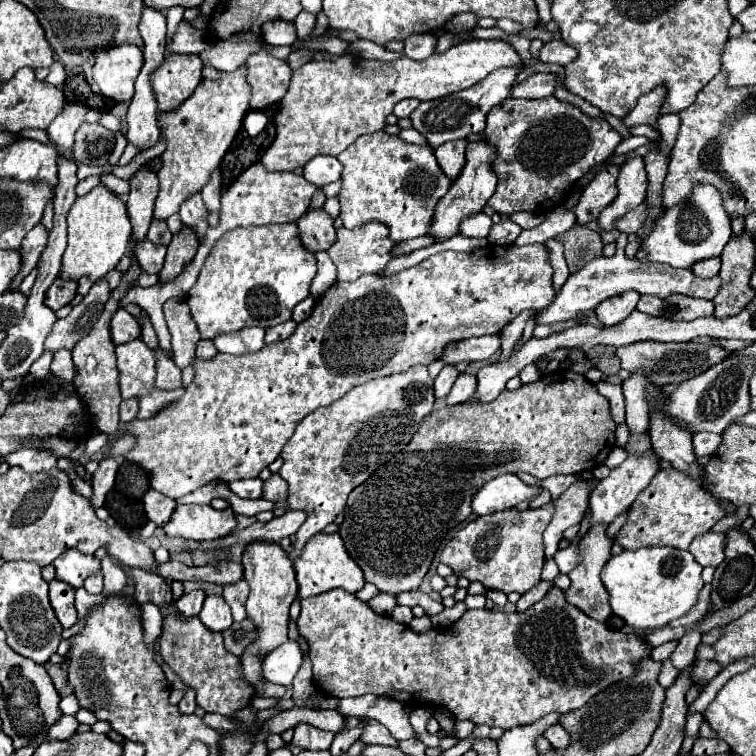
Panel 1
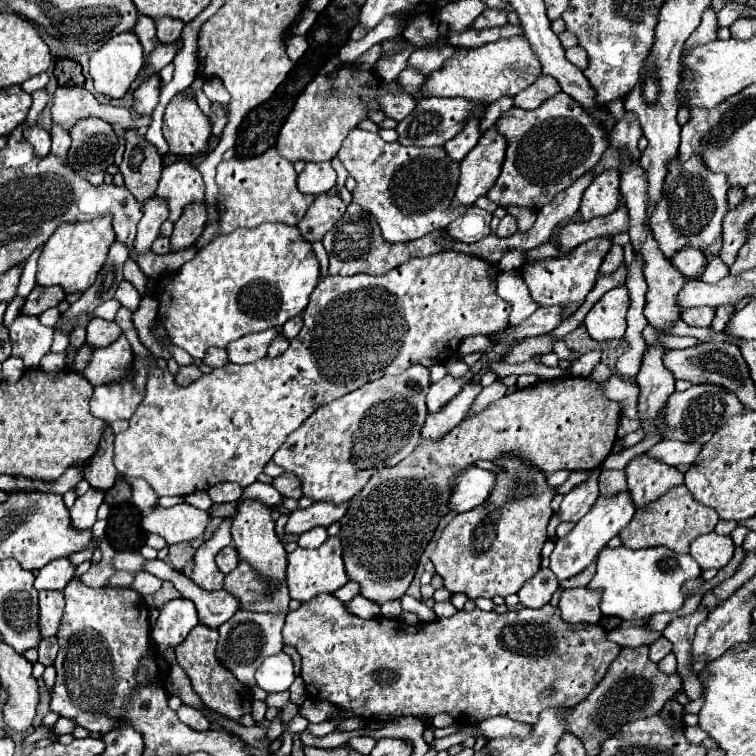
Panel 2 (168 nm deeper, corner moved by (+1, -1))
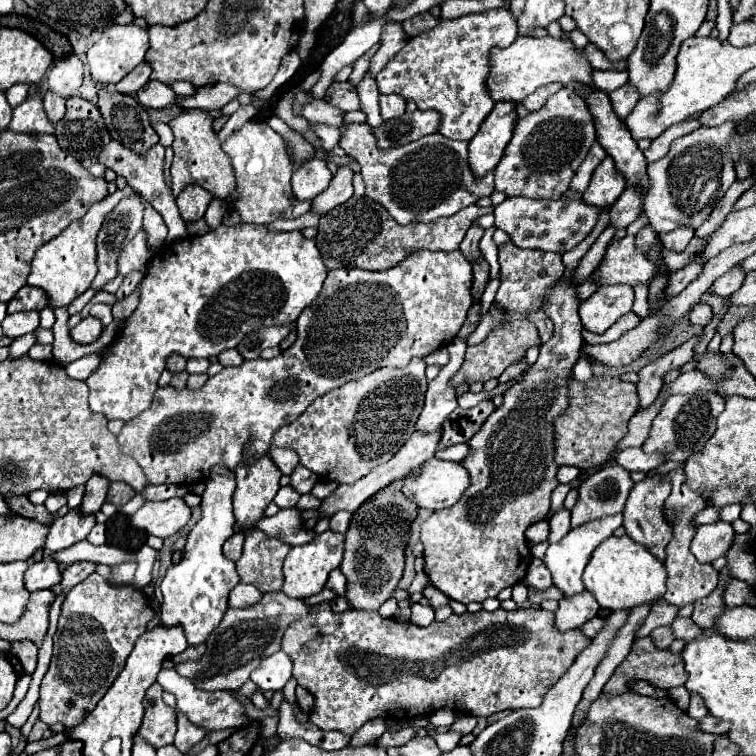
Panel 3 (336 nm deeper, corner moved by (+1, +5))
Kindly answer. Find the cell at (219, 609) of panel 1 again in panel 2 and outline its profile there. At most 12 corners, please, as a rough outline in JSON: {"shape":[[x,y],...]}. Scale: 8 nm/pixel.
{"shape":[[160,559],[146,571],[194,601],[200,623],[218,629],[238,611],[224,589],[206,591]]}

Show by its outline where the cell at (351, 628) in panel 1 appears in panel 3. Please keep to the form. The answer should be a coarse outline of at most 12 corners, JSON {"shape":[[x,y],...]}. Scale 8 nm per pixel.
{"shape":[[544,609],[286,629],[310,721],[538,707],[586,649]]}

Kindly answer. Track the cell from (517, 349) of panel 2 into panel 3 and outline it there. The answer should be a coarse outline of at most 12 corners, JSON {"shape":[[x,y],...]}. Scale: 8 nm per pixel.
{"shape":[[498,245],[506,321],[466,349],[452,387],[486,383],[538,345],[528,315],[566,273],[562,255]]}

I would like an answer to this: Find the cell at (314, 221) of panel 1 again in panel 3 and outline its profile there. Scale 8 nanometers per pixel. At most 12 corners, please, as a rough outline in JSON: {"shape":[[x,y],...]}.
{"shape":[[340,165],[330,187],[314,199],[312,211],[324,215],[354,193],[354,171]]}

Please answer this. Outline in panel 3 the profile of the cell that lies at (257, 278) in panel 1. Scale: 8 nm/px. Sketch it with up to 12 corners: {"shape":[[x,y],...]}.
{"shape":[[220,225],[166,243],[86,379],[134,419],[166,357],[214,359],[294,323],[314,239]]}

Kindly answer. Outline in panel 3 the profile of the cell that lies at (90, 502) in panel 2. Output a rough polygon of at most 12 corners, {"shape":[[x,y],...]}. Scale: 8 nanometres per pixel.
{"shape":[[78,509],[50,525],[44,549],[60,551],[86,539],[96,523]]}

